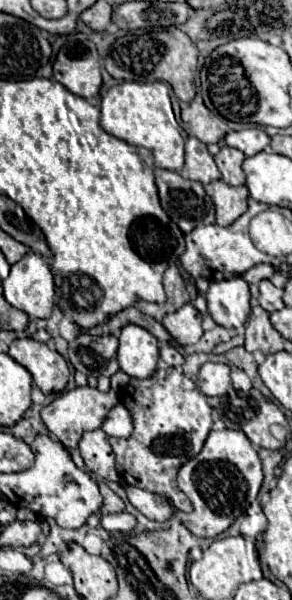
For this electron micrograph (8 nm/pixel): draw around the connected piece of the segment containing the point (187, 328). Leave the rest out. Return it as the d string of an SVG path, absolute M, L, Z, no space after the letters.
M190 302L180 310L166 314L162 318L162 324L180 346L196 344L202 336L202 314Z

